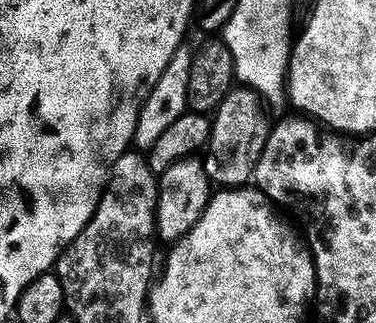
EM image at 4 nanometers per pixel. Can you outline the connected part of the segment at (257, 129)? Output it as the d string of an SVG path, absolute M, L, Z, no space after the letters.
M236 86L226 94L226 98L216 107L215 113L211 117L212 133L206 145L208 156L203 157L204 169L213 185L219 186L221 189L239 188L247 185L255 177L258 158L266 146L270 131L270 119L268 120L267 115L269 116L269 113L266 111L259 94L252 91L251 88Z

